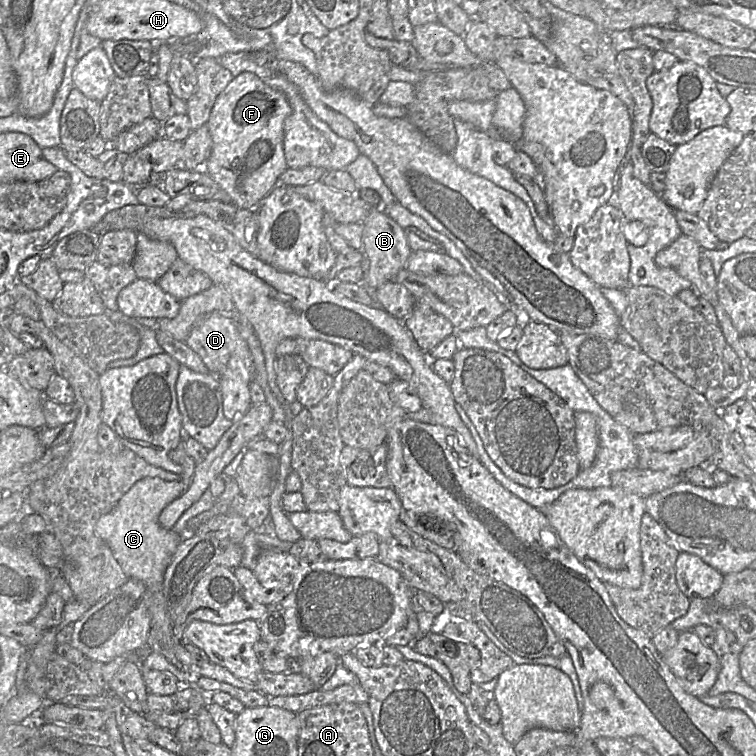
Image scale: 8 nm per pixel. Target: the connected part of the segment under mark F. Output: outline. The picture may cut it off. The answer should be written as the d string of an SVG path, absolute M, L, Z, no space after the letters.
M243 72L240 75L234 77L234 79L228 84L228 86L219 94L215 104L210 113L207 125L212 138L212 150L209 158L202 164L195 167L196 172L207 174L213 181L215 181L223 190L225 190L230 198L231 202L239 208L242 209L254 209L259 203L279 184L279 177L288 168L284 149L283 149L283 139L284 139L284 121L290 115L291 107L285 97L285 95L265 84L257 75L251 72Z

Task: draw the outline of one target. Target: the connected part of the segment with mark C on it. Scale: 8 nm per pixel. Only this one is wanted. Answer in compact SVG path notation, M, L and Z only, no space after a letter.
M145 477L137 481L108 513L102 515L94 524L95 534L110 548L124 574L128 578L142 581L151 591L150 629L157 630L173 650L177 659L191 674L205 676L232 684L245 690L256 690L252 681L237 678L228 669L210 660L200 661L193 658L185 649L182 641L173 636L174 622L169 616L166 600L162 593L165 570L182 541L182 535L173 529L165 529L159 523L161 511L186 490L181 481L166 481L159 477Z

